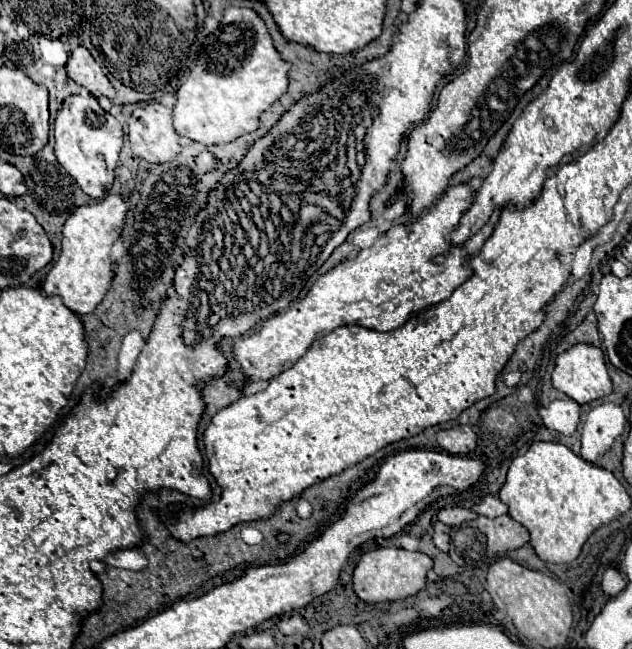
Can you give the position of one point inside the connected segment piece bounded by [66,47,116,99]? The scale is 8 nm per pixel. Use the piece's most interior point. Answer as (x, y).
(81, 67)

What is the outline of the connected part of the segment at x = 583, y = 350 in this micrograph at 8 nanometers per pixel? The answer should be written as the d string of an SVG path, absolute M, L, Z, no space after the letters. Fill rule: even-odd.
M578 343L558 357L556 369L552 373L552 385L554 385L554 389L568 395L570 399L574 399L580 405L592 403L592 401L602 399L612 393L612 381L608 377L602 351L598 347L586 345L586 343Z

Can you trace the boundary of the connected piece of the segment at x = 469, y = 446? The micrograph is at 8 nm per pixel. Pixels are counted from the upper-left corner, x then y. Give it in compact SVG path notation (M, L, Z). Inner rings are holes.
M458 425L452 429L438 431L438 445L440 445L440 449L444 449L446 453L452 453L452 455L470 455L470 453L474 453L474 449L478 445L478 437L472 431L472 427Z

